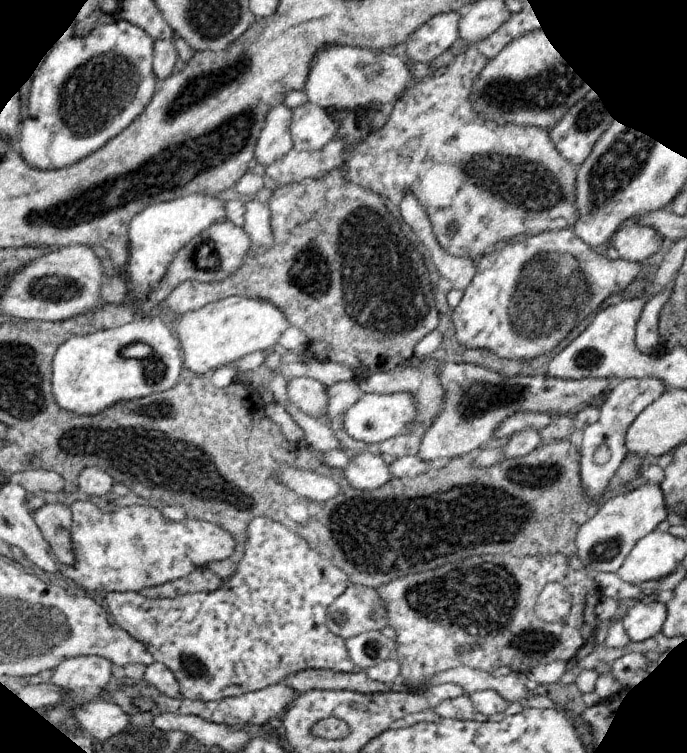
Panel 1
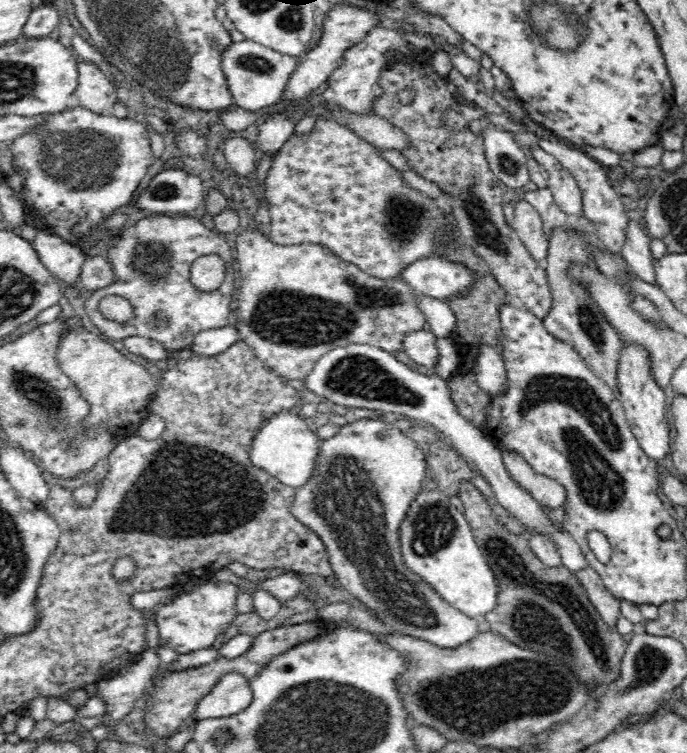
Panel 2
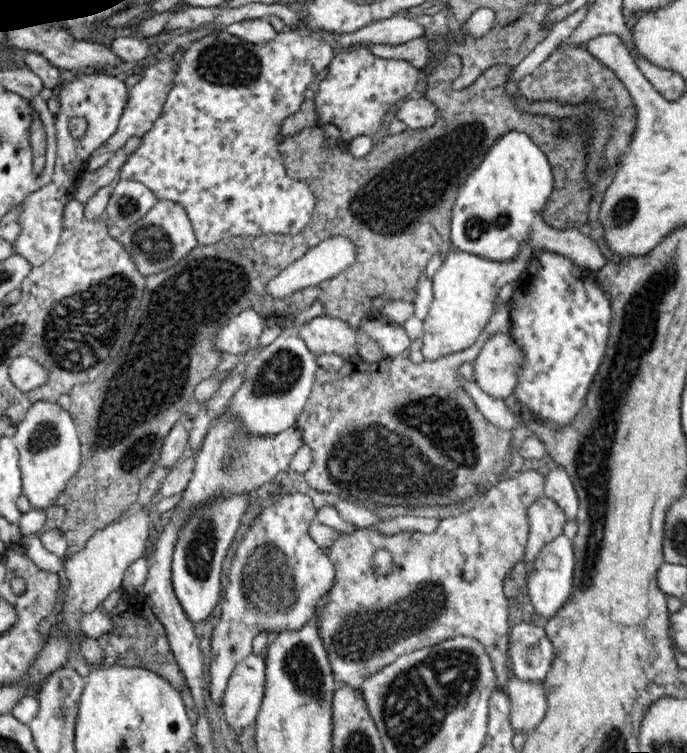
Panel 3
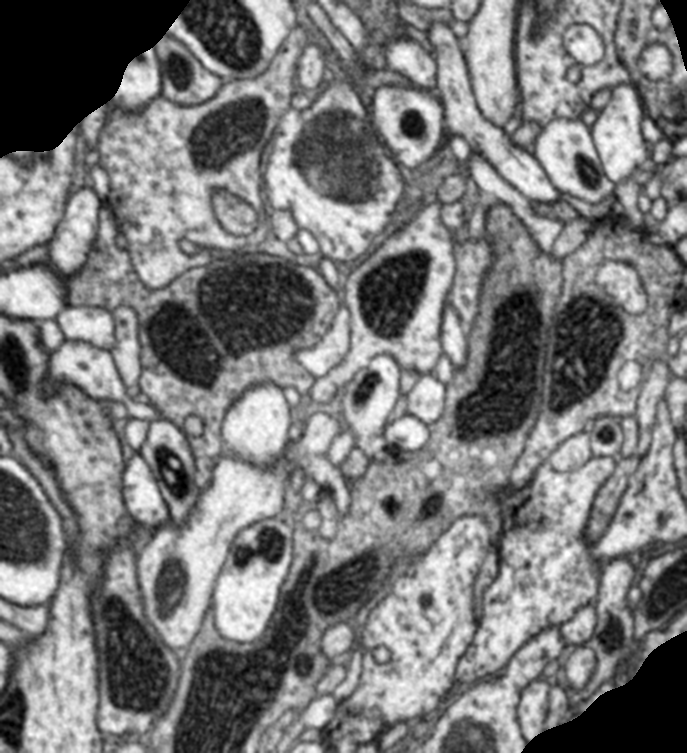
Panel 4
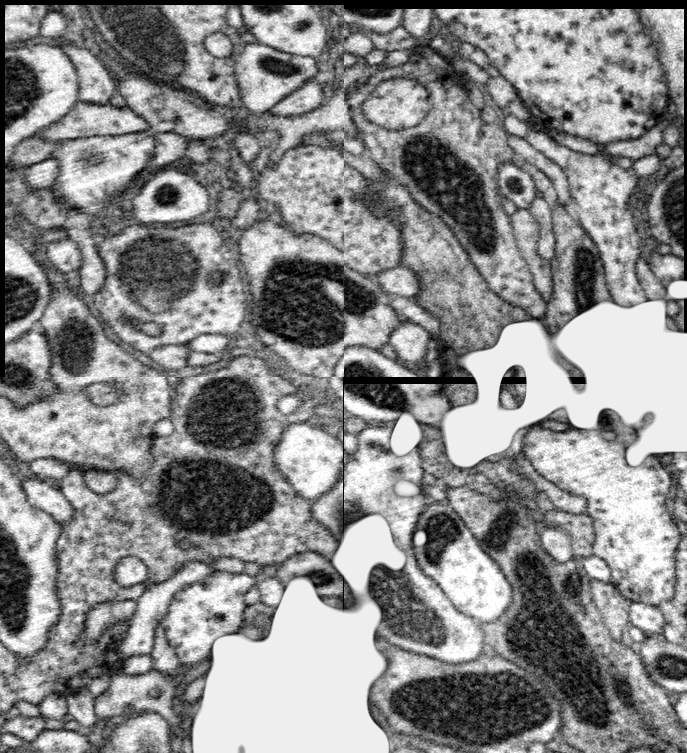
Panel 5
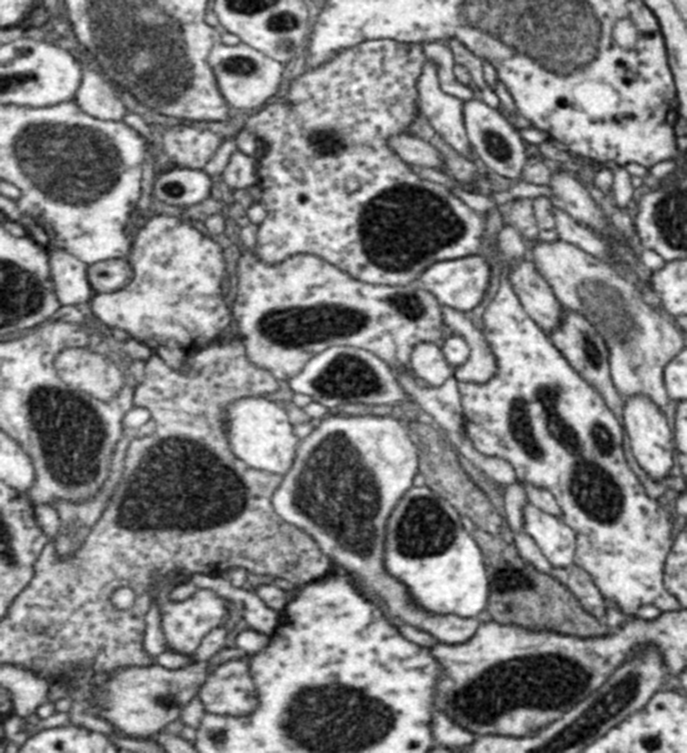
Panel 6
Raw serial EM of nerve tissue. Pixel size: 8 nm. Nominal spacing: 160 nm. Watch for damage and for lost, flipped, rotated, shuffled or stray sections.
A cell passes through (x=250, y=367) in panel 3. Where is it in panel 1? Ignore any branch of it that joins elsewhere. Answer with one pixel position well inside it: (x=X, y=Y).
(x=371, y=418)

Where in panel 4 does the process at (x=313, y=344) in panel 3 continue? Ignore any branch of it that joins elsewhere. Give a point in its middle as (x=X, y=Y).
(x=179, y=567)

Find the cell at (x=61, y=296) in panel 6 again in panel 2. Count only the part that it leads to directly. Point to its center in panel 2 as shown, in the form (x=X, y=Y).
(x=64, y=260)

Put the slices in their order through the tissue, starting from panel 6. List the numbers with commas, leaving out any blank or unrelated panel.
6, 2, 5, 4, 1, 3

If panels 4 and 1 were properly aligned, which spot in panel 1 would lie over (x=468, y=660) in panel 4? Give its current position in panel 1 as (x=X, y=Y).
(x=119, y=589)

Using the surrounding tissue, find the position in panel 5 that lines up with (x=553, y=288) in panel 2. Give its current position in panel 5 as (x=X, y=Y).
(x=550, y=296)

